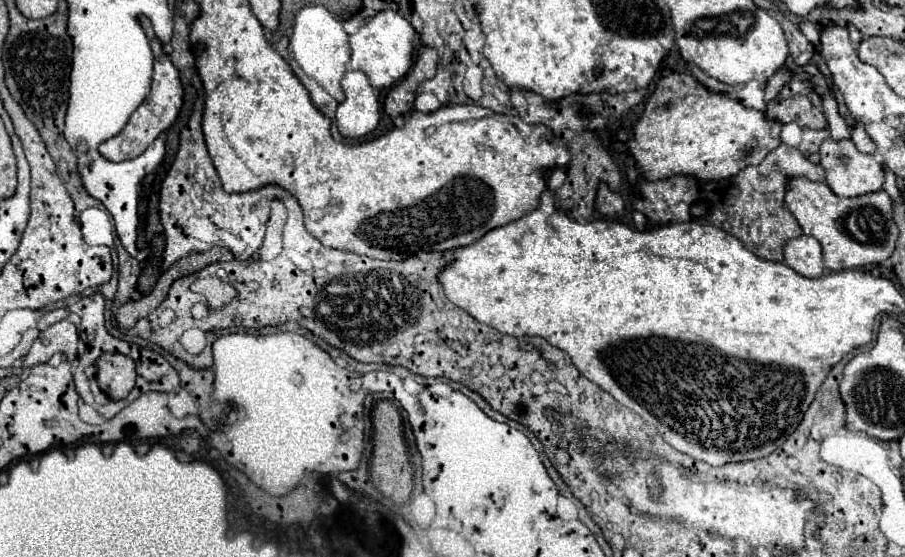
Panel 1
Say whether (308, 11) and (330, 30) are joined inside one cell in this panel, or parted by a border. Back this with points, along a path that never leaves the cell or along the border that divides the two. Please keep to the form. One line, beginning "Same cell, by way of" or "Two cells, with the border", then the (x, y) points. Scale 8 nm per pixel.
Same cell, by way of (317, 24)

